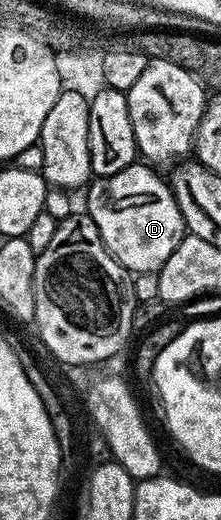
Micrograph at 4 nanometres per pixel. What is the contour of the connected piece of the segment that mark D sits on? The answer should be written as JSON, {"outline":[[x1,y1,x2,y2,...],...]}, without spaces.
{"outline":[[133,164,114,176,96,178,86,190,86,213,94,220,104,247,133,275,159,272,186,236,184,217,171,185,151,169,155,170,148,164]]}

